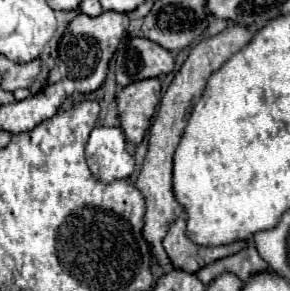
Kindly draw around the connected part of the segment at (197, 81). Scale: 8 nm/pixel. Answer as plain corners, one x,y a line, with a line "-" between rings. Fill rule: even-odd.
232,24
228,26
226,30
222,30
220,34
216,36
210,36
202,42
198,42
192,52
188,54
186,62
182,64
180,72
174,76
168,92
164,94
162,98
162,104
160,104
160,110
156,114
156,120
150,128
150,144
148,144
148,154
144,158
144,164
142,164
142,170
138,174
138,180
136,180
136,188
144,194
146,198
146,216
144,216
144,236
148,240
148,244
152,246
156,258
158,258
158,264
168,264
168,256
162,248
162,240
170,228
172,222
176,222
176,218
184,216
184,208
176,202
172,202
172,156
174,156
174,150
176,146
180,144
180,138
184,134
184,128
188,124
188,114
194,106
194,102
202,96
204,88
206,88
206,82
208,82
208,76
212,74
212,70
218,70
234,52
238,52
240,48
244,48
252,38
254,38
254,30
246,28
246,26
240,26
240,24

